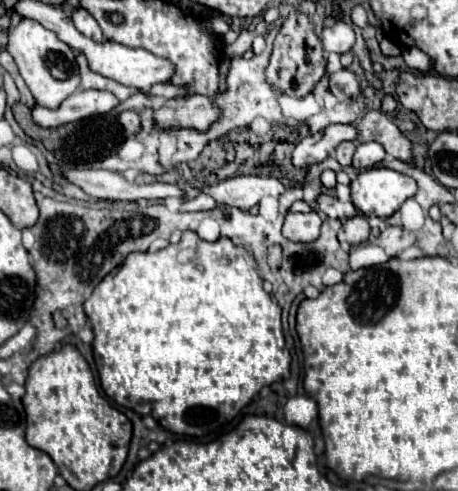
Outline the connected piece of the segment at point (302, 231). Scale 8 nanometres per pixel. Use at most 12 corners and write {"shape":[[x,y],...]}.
{"shape":[[288,212],[282,234],[294,242],[318,238],[322,218]]}

